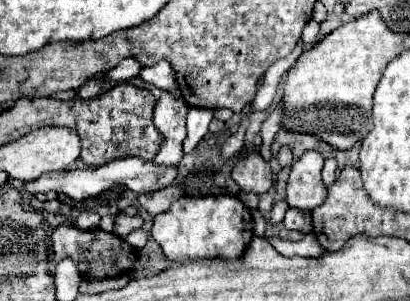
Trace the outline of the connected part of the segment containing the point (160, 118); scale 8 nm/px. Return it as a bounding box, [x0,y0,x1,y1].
[153,93,187,167]

